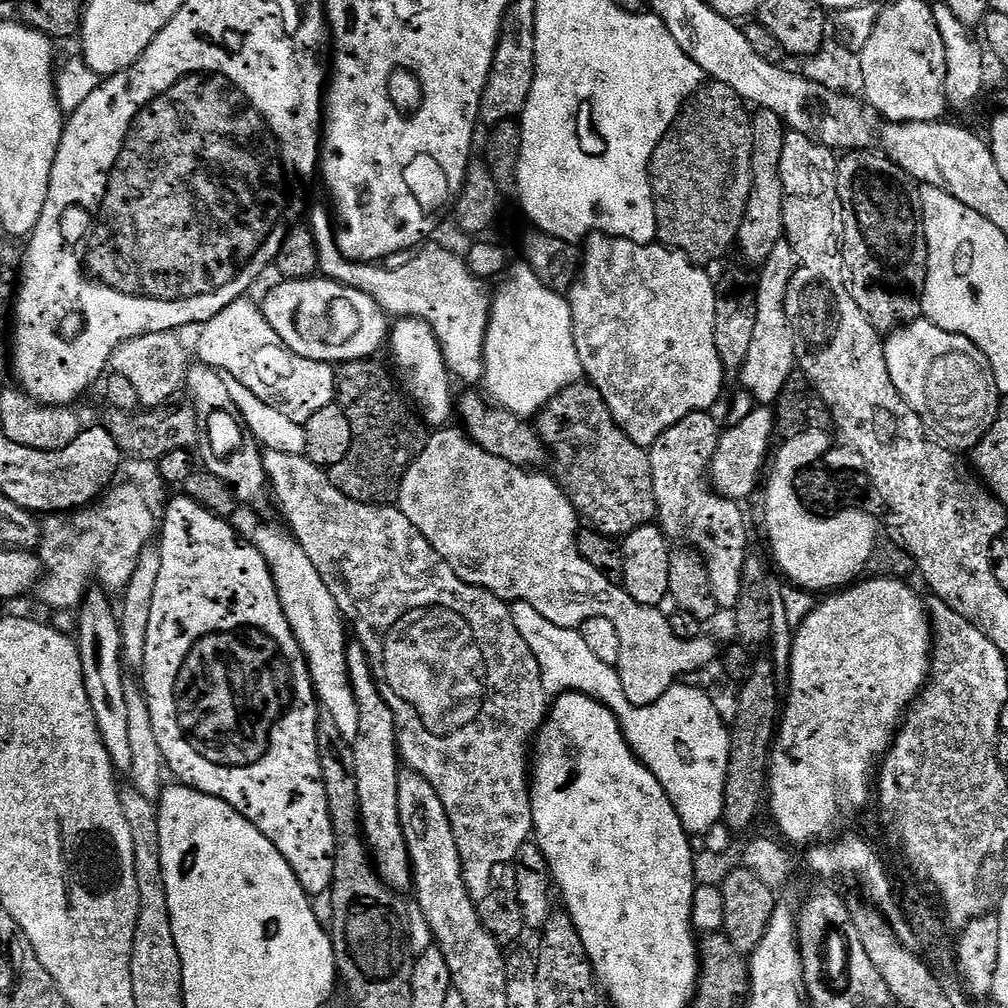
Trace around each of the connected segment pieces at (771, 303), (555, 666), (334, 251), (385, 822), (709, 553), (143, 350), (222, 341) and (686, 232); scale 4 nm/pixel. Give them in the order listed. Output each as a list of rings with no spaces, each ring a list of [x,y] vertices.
[[[782,239],[770,258],[759,269],[756,281],[756,297],[758,298],[758,322],[754,325],[754,338],[750,342],[750,354],[746,354],[744,369],[740,372],[738,380],[742,382],[743,391],[755,398],[757,405],[772,406],[782,394],[782,386],[792,377],[797,367],[794,354],[794,338],[792,327],[786,318],[786,294],[796,272],[798,261],[794,250]]]
[[[521,600],[511,605],[514,626],[518,626],[518,634],[530,646],[534,658],[538,658],[538,666],[542,674],[542,686],[550,698],[561,696],[563,692],[581,692],[598,702],[602,702],[618,718],[620,729],[628,739],[628,744],[646,767],[662,782],[662,790],[670,798],[674,810],[678,810],[678,818],[688,833],[707,833],[715,824],[723,821],[723,787],[726,786],[727,758],[728,758],[728,733],[729,725],[722,718],[718,718],[718,710],[714,710],[714,702],[707,691],[700,688],[691,688],[688,682],[677,682],[658,702],[647,704],[639,708],[632,704],[630,698],[622,690],[620,673],[613,665],[598,662],[598,657],[586,646],[582,634],[575,628],[554,626],[534,606]]]
[[[316,216],[310,221],[323,279],[370,294],[389,317],[424,320],[437,336],[449,375],[468,384],[464,386],[479,385],[484,379],[484,343],[493,293],[485,281],[469,270],[465,257],[455,256],[444,248],[424,246],[406,266],[396,270],[388,270],[376,262],[347,260],[336,245],[333,217],[328,216]]]
[[[349,643],[346,666],[358,706],[358,734],[351,741],[351,746],[354,750],[354,766],[358,766],[358,802],[364,839],[368,841],[368,850],[385,884],[393,890],[408,890],[412,888],[412,863],[408,857],[406,838],[402,834],[402,822],[398,818],[398,778],[402,761],[400,745],[396,743],[396,719],[377,673],[376,676],[372,673],[368,652],[362,645]]]
[[[711,411],[695,412],[682,418],[652,443],[648,457],[654,474],[658,527],[669,541],[700,553],[710,574],[710,590],[714,590],[717,609],[734,610],[738,594],[742,594],[742,566],[750,554],[748,524],[740,509],[743,507],[735,500],[717,496],[710,483],[714,450],[718,450],[722,431],[712,415]]]
[[[175,331],[148,332],[144,336],[127,340],[112,354],[111,371],[134,382],[138,398],[145,409],[151,410],[159,404],[169,403],[179,393],[176,391],[185,387],[190,359],[188,360],[188,352],[184,349],[183,342],[176,336],[179,335]]]
[[[248,298],[236,300],[230,306],[226,306],[226,310],[214,314],[214,318],[207,320],[199,332],[200,337],[196,340],[196,352],[200,355],[197,356],[199,363],[208,364],[219,373],[232,374],[234,378],[238,378],[238,382],[242,382],[242,386],[246,386],[246,390],[250,390],[250,394],[254,394],[254,398],[262,398],[262,402],[266,402],[266,406],[274,406],[278,414],[286,414],[286,418],[304,425],[310,417],[318,414],[318,410],[322,410],[322,406],[335,401],[336,368],[326,362],[294,354],[294,350],[290,350],[286,342],[282,342],[282,338],[274,334],[259,303],[251,304]]]
[[[715,82],[701,86],[684,103],[667,136],[658,142],[648,167],[659,243],[684,253],[692,263],[701,266],[709,266],[715,260],[722,259],[728,251],[733,251],[742,218],[746,214],[746,202],[750,202],[753,150],[749,105],[745,104],[741,96],[734,94],[730,86]]]

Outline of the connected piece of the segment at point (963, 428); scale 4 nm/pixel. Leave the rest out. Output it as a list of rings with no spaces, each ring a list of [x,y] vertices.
[[[923,318],[891,333],[884,340],[884,353],[886,370],[890,370],[898,394],[918,414],[925,429],[957,453],[975,449],[994,426],[1002,399],[986,354],[970,338],[942,330]]]

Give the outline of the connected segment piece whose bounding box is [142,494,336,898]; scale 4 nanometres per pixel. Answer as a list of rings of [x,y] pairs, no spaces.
[[[176,494],[176,497],[168,504],[168,509],[165,510],[164,516],[162,512],[162,527],[158,532],[158,547],[160,549],[160,557],[162,558],[162,570],[158,573],[158,583],[154,586],[154,603],[150,606],[150,627],[146,629],[146,658],[142,669],[142,687],[144,697],[148,699],[150,706],[150,722],[154,722],[154,735],[158,737],[158,747],[162,749],[164,755],[164,763],[167,771],[172,772],[177,781],[181,784],[187,784],[189,788],[197,788],[199,792],[205,792],[211,796],[217,796],[219,800],[225,800],[230,806],[234,806],[234,810],[238,810],[246,817],[251,824],[258,826],[258,830],[262,830],[262,834],[266,834],[266,838],[270,838],[270,842],[274,842],[276,849],[282,854],[282,858],[286,858],[286,862],[294,870],[294,874],[298,878],[298,882],[308,893],[309,897],[317,898],[329,891],[332,887],[332,879],[334,878],[334,834],[332,833],[332,823],[330,822],[330,810],[328,809],[328,799],[326,798],[326,790],[324,789],[324,780],[322,778],[322,766],[318,758],[318,738],[316,737],[316,723],[321,714],[321,709],[318,707],[316,698],[316,687],[312,684],[312,675],[308,669],[306,658],[302,654],[302,650],[298,646],[298,642],[294,638],[294,634],[290,630],[290,622],[286,622],[286,614],[282,610],[282,602],[280,601],[280,589],[274,586],[274,578],[271,570],[266,566],[266,558],[262,558],[262,554],[257,550],[255,543],[243,540],[234,529],[231,528],[229,521],[222,516],[216,516],[210,510],[206,510],[202,505],[192,500],[190,497],[183,494]]]

